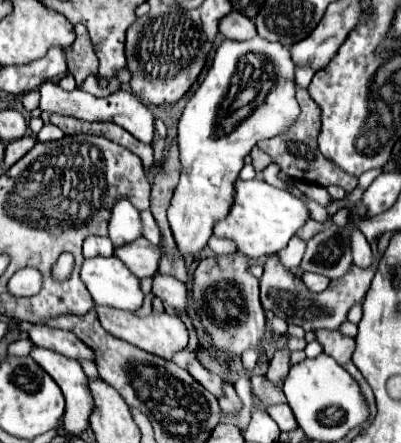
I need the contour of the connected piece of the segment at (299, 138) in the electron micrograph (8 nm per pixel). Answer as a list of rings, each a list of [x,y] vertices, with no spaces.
[[[297,87],[297,101],[301,105],[301,115],[297,117],[295,125],[285,135],[261,141],[257,147],[267,151],[275,159],[275,163],[281,167],[281,171],[293,179],[317,183],[323,187],[337,185],[337,187],[343,187],[347,193],[351,193],[357,187],[357,177],[353,177],[351,181],[351,175],[341,171],[341,167],[333,167],[333,163],[329,163],[329,159],[325,159],[317,147],[317,135],[321,131],[321,117],[319,117],[317,103],[309,99],[309,93],[305,89],[299,89],[299,87]]]

